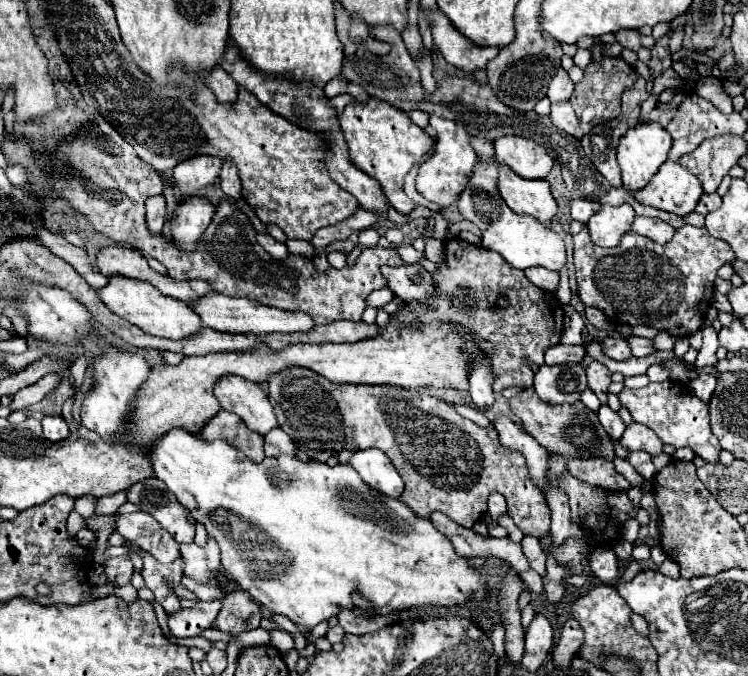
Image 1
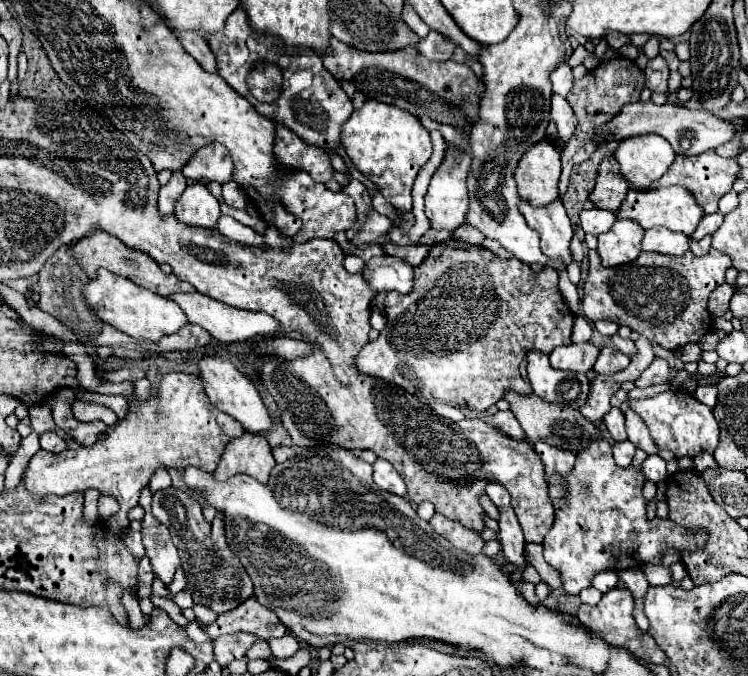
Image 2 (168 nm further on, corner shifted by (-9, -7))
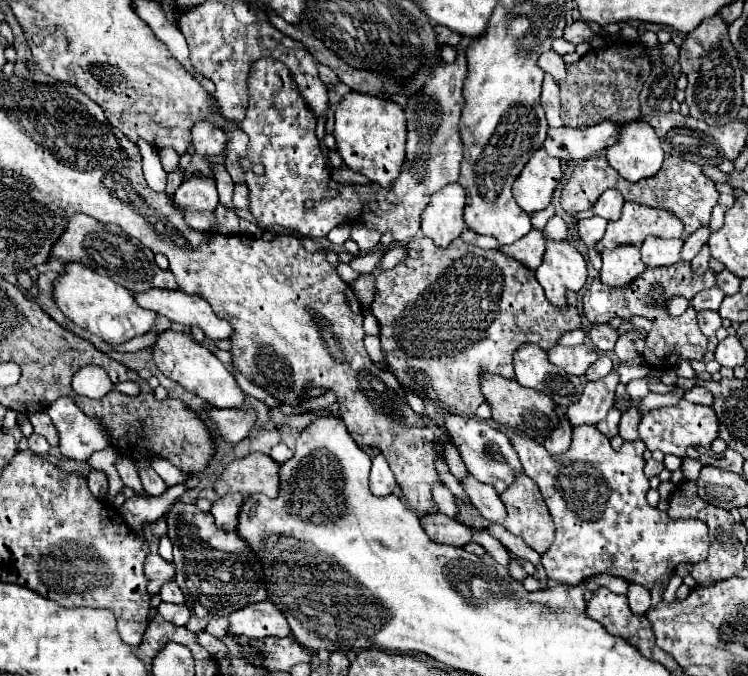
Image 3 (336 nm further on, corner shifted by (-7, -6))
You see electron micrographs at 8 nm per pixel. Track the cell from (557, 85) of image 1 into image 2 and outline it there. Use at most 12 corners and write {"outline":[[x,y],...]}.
{"outline":[[570,65],[550,75],[554,93],[566,97],[574,83]]}

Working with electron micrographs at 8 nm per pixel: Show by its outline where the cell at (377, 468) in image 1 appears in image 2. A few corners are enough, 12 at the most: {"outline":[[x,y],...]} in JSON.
{"outline":[[390,461],[374,463],[374,483],[394,495],[406,485]]}

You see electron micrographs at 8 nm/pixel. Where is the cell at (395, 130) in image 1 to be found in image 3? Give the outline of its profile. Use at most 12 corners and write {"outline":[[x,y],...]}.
{"outline":[[350,92],[336,108],[336,150],[386,190],[404,164],[396,102]]}

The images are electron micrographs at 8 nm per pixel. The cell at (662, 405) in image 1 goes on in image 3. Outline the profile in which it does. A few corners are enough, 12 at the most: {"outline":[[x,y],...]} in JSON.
{"outline":[[682,398],[642,416],[648,450],[684,458],[718,438],[710,406]]}

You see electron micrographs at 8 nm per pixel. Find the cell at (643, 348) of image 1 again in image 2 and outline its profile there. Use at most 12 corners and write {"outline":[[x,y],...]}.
{"outline":[[612,335],[610,341],[618,351],[632,357],[636,353],[632,339]]}

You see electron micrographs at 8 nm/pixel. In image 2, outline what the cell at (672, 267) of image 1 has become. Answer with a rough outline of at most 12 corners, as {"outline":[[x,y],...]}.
{"outline":[[642,253],[602,267],[586,319],[628,325],[668,351],[712,327],[708,295],[730,257]]}

